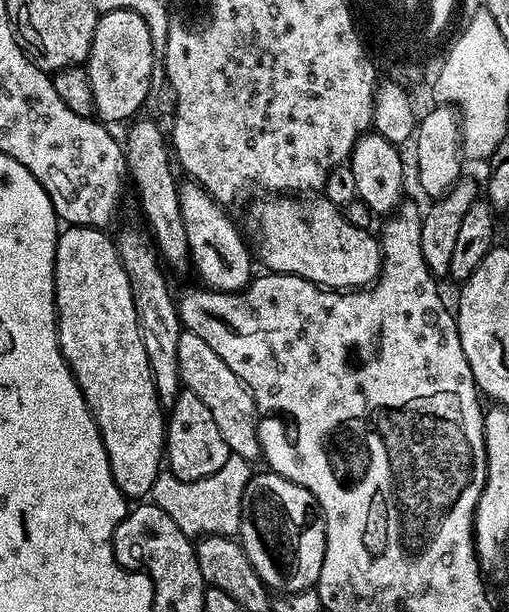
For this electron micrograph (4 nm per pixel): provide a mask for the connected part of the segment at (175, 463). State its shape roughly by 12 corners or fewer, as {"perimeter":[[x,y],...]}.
{"perimeter":[[199,394],[168,409],[165,455],[175,478],[215,474],[230,454]]}

